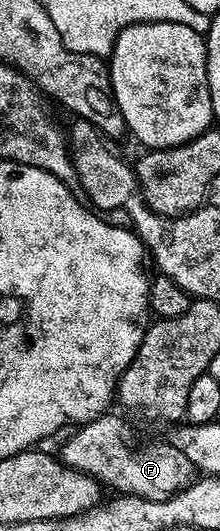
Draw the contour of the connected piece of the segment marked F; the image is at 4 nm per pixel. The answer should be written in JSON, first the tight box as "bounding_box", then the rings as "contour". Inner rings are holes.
{"bounding_box":[60,415,191,501],"contour":[[[103,415],[86,422],[65,441],[60,452],[62,464],[69,469],[89,473],[95,481],[103,486],[111,485],[114,491],[122,495],[153,501],[167,501],[172,495],[176,495],[179,488],[188,481],[188,477],[182,474],[182,469],[191,468],[191,463],[183,452],[176,451],[175,447],[162,439],[150,441],[147,445],[138,445],[138,437],[126,426],[125,419],[110,416]]]}

